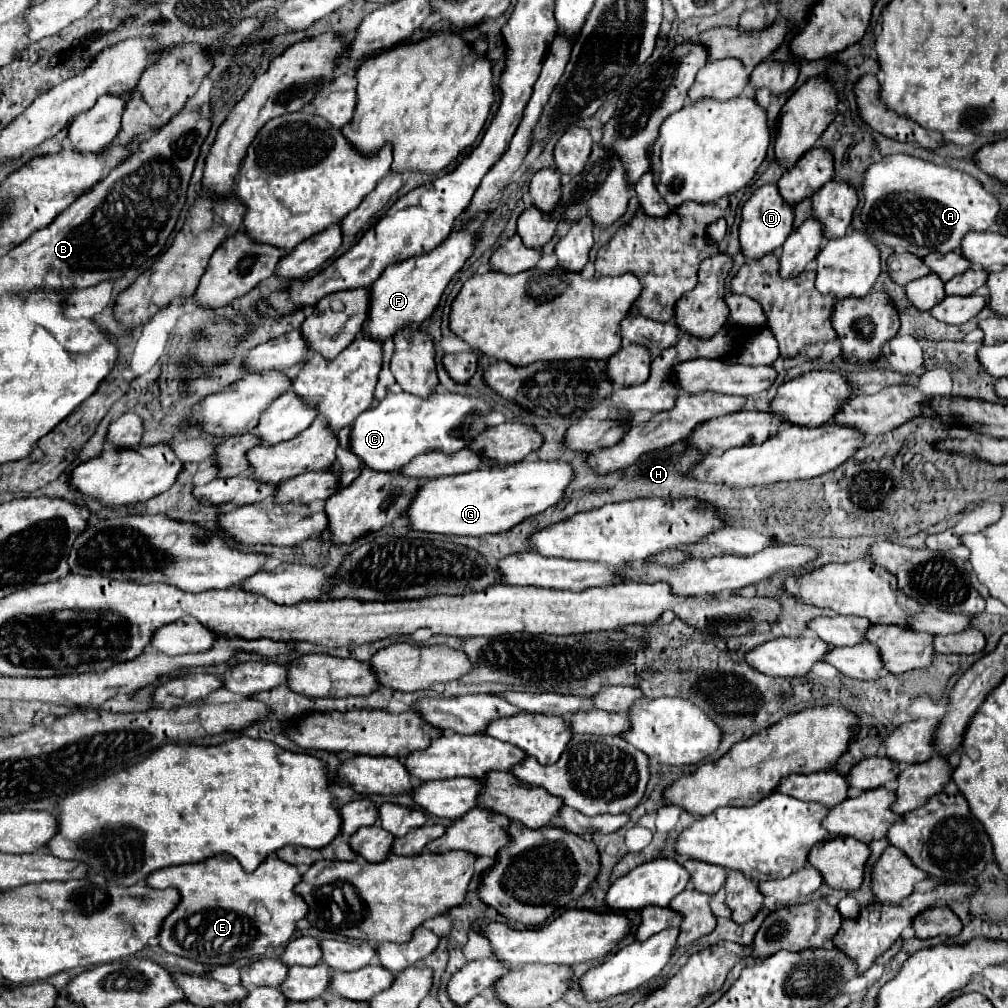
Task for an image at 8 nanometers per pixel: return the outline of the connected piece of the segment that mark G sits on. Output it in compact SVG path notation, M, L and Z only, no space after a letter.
M520 461L504 467L482 467L478 471L438 477L422 483L410 509L410 527L440 535L484 537L510 531L528 517L554 507L566 487L572 483L574 471L566 461Z

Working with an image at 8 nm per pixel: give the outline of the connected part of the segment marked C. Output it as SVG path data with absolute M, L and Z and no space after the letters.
M390 391L376 409L358 415L358 419L352 427L350 449L374 471L398 471L420 453L436 451L436 449L442 453L454 453L458 449L468 447L482 431L488 429L486 419L488 419L490 411L492 411L492 405L480 397L446 391L446 393L432 393L428 399L420 399L420 397L404 393L404 391L398 391L398 393Z

